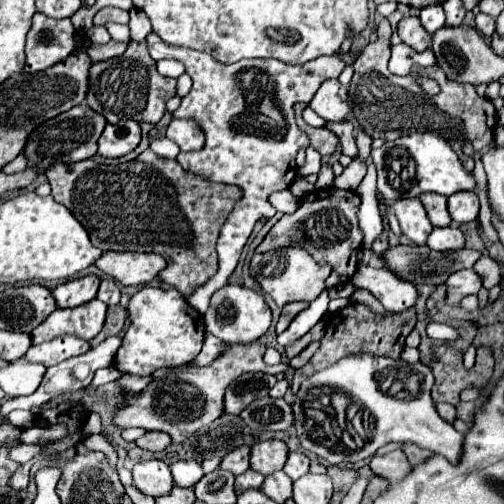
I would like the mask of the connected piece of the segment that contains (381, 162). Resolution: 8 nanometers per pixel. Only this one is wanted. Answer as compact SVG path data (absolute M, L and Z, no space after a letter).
M407 133L395 141L383 143L379 149L373 149L371 159L377 165L377 189L387 201L401 197L419 197L423 191L435 191L449 197L457 191L475 193L477 189L475 175L465 171L457 153L443 137L439 137L439 133Z

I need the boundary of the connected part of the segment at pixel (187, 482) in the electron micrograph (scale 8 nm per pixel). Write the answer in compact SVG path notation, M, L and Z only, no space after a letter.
M185 459L185 461L177 461L173 465L169 465L171 473L173 473L173 481L179 487L195 487L195 483L205 475L201 469L201 463L195 459Z

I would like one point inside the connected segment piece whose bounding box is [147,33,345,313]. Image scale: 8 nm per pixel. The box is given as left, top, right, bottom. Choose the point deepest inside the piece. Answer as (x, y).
(246, 109)

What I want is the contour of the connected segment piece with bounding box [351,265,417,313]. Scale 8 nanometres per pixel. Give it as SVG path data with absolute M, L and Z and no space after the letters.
M359 265L351 277L351 283L357 289L371 291L373 297L381 301L381 305L391 313L401 313L417 301L415 285L403 281L401 277L395 277L395 273L389 273L387 267Z

